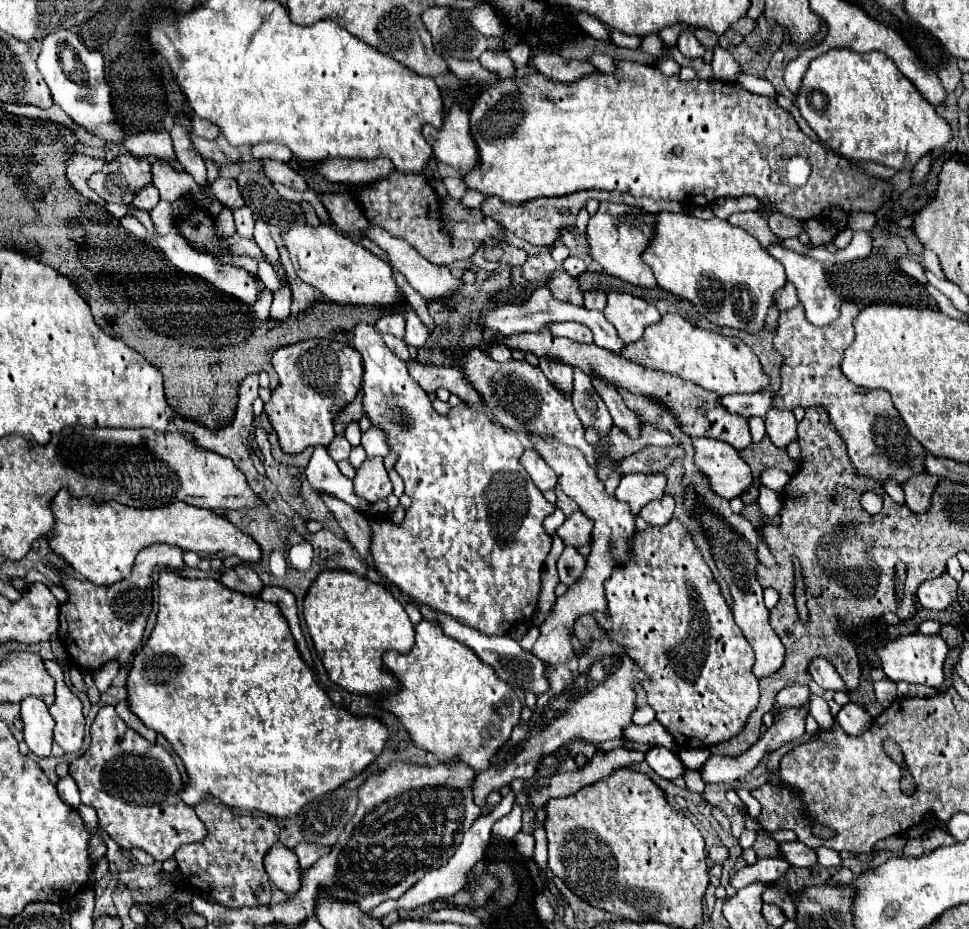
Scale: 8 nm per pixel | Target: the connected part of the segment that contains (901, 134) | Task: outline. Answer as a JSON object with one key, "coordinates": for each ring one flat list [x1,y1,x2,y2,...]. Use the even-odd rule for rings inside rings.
{"coordinates":[[832,48,816,56,798,88,796,106,816,136,836,154,858,162,878,162,896,170,912,170,926,152,944,146,952,138,948,122,936,114,934,106,920,96,914,84,882,52,860,54,848,48]]}

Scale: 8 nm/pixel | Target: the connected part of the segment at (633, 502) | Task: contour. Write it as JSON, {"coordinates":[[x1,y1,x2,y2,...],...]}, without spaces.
{"coordinates":[[626,474,620,480,620,486,616,488,614,496,626,502,630,506,632,516,636,516,642,506,652,500,658,500,658,496,664,496,664,488,664,474]]}

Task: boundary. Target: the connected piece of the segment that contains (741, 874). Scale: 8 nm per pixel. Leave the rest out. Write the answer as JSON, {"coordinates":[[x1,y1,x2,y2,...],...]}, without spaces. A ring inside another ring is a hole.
{"coordinates":[[764,858,764,860,758,860,756,864,752,864,752,866,744,866,742,870,738,870,730,878,730,884,736,890,740,890,748,884,754,884,754,882,772,884,772,882,778,882,786,874,788,868,790,868,790,864,782,858]]}

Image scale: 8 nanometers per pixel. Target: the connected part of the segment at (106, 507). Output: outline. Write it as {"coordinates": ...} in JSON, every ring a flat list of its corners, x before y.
{"coordinates":[[60,490,52,500,54,528,48,534,50,548,62,556,78,574,98,586,110,586,132,572,132,564,140,548,166,542,182,548,184,552,196,552,206,558,228,558,238,556,244,562,260,560,260,546,246,534,242,534,234,524,230,524,222,514,200,510,190,504,170,504,154,510,130,508,110,502,94,502,92,498,74,498,66,490]]}

